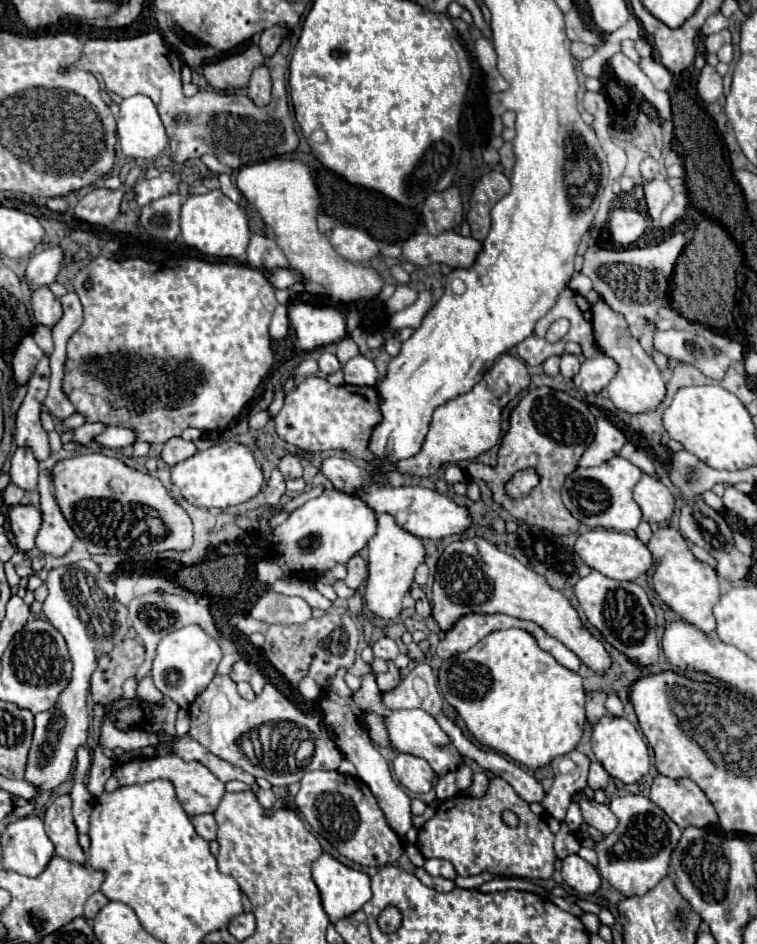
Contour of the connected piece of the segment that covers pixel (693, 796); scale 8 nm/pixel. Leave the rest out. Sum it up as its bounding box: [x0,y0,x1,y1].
[651,774,717,828]

